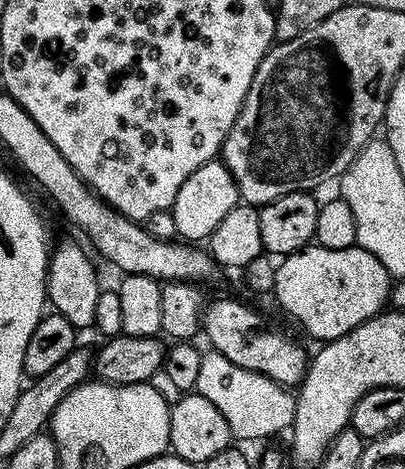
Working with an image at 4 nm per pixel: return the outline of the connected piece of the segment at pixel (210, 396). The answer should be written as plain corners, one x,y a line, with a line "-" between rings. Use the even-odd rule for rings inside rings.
209,350
202,355
199,382
195,390
207,398
207,402
212,402
223,418
227,418
227,426
231,426
234,441
261,440
284,428
285,431
292,429
297,409
296,395
263,374
235,366
235,362
231,362
231,358
223,358
223,354

